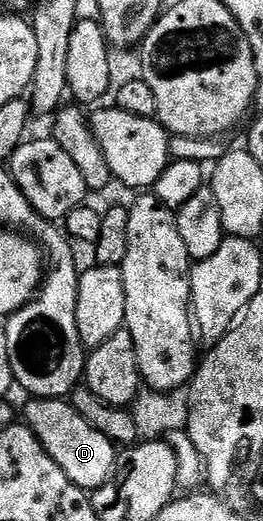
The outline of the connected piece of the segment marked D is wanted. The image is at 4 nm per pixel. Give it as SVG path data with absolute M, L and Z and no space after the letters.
M30 399L27 400L25 424L40 439L44 451L68 475L72 484L84 490L99 489L114 472L116 446L111 438L100 435L66 399Z

